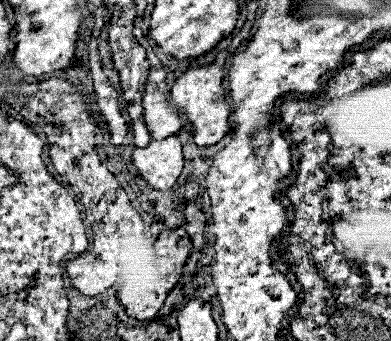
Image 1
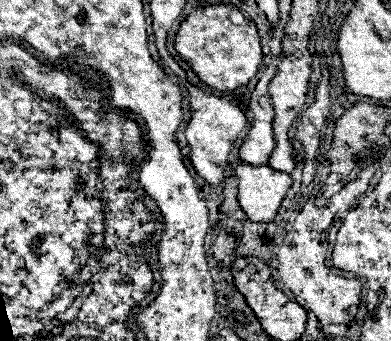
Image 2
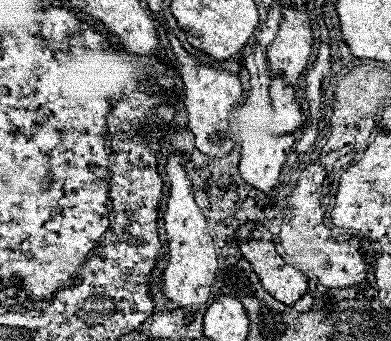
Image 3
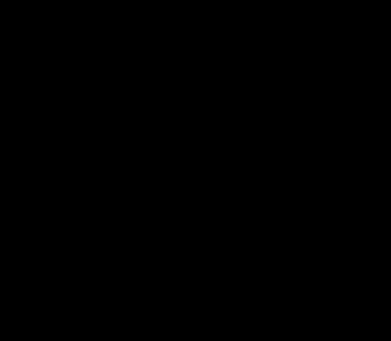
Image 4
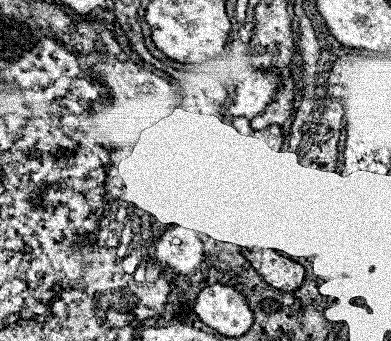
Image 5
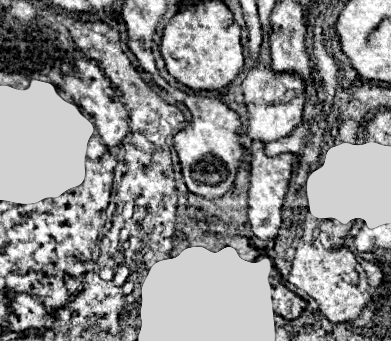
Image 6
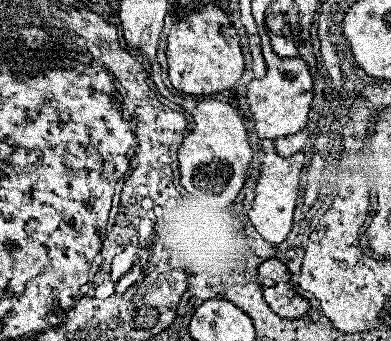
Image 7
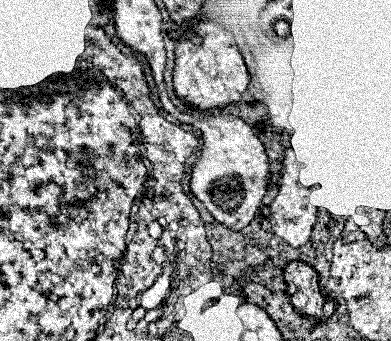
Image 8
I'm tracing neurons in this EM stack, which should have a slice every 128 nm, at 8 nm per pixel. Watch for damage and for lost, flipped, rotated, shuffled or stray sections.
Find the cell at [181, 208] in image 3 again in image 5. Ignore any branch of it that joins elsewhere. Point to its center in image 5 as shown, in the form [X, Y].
[179, 249]

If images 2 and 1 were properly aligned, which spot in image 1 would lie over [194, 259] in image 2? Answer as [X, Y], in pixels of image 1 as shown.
[221, 233]

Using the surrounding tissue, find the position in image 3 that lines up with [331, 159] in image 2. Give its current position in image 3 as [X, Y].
[325, 120]

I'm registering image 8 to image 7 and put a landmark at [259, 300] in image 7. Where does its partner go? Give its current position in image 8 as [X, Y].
[281, 305]

